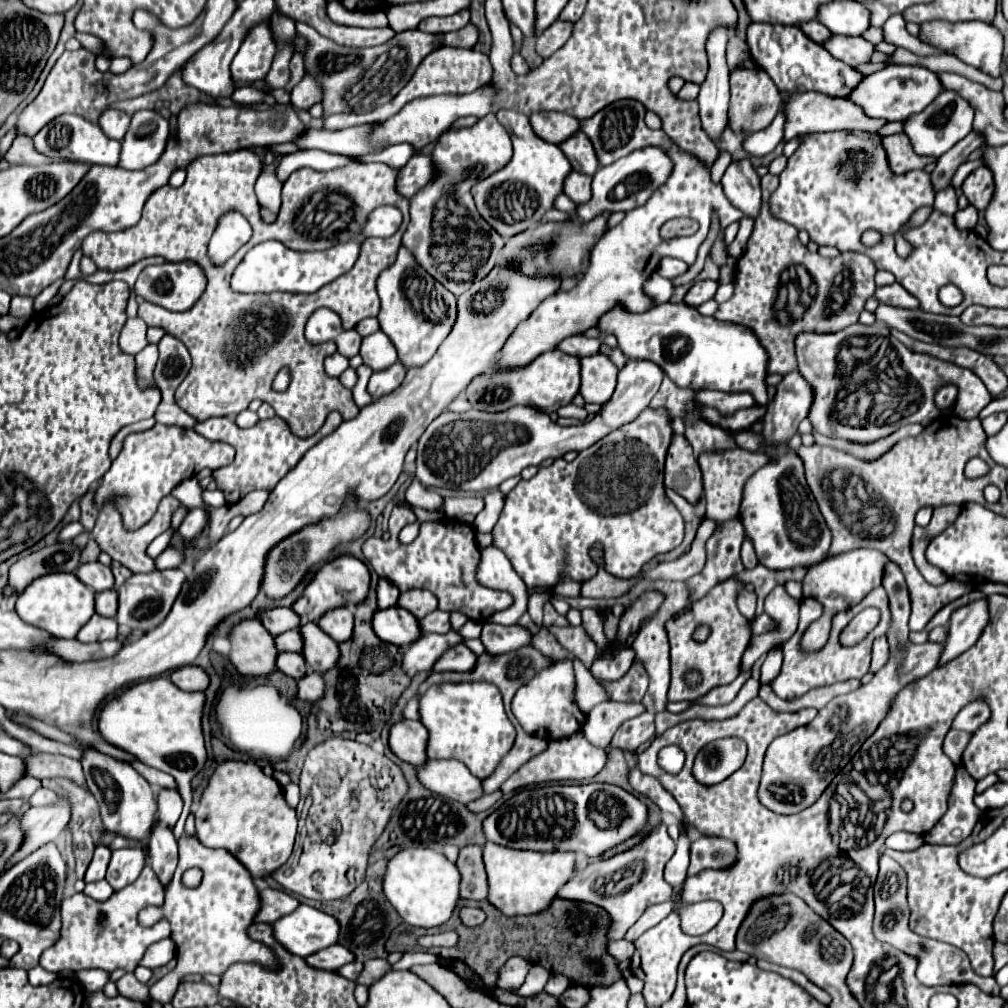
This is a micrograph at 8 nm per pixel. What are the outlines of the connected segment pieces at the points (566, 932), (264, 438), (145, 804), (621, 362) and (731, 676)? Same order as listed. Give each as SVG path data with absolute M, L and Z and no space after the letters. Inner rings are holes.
M554 899L548 909L534 913L534 915L516 915L506 917L500 911L494 911L486 901L458 901L460 907L480 907L486 913L486 921L478 927L464 927L458 919L458 913L454 913L444 929L454 929L458 933L456 947L450 949L428 949L430 953L444 957L444 959L458 959L464 961L486 987L494 987L498 979L498 969L506 959L518 955L528 959L532 965L542 965L550 973L562 973L570 977L574 983L580 985L610 985L616 979L620 979L620 971L616 969L616 961L606 955L606 911L600 907L590 907L588 903L572 903L566 899ZM594 961L598 963L598 969L594 973Z
M334 411L328 415L322 429L308 439L298 439L296 435L292 435L288 431L288 425L280 417L258 421L250 429L236 427L236 423L230 417L214 417L214 419L208 419L204 423L194 425L194 431L210 441L224 441L224 443L234 447L234 451L236 451L234 461L228 467L212 473L218 489L226 497L226 503L232 505L232 503L238 503L244 495L248 495L254 489L272 489L272 485L276 485L290 469L294 469L298 465L298 461L304 457L304 453L310 447L314 447L322 437L330 435L340 423L342 423L342 417Z
M94 749L84 751L82 767L86 785L92 791L94 799L98 801L100 819L106 831L136 841L148 853L148 837L156 823L158 809L156 809L156 797L152 795L152 789L146 783L146 779L142 779L142 775L138 775L128 763L118 763L116 759L102 755Z
M602 343L600 345L600 353L602 355L606 355L618 369L622 369L624 365L626 365L626 355L622 353L622 351L618 351L618 347L614 347L614 349L610 349L606 343Z
M728 579L720 585L716 585L700 601L692 603L684 615L672 617L666 623L666 633L670 639L670 665L672 665L672 681L670 681L670 689L668 689L668 701L696 701L696 699L704 697L710 689L728 685L738 677L742 655L750 643L750 621L746 617L742 617L736 607L736 593L742 587L744 587L744 583ZM700 623L708 623L712 627L712 633L704 643L696 643L692 639L692 633L694 633L696 625L700 625ZM688 669L696 669L701 673L702 681L696 689L688 689L682 679Z

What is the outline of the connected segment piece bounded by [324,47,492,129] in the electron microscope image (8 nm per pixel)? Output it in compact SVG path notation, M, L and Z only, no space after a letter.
M440 47L436 51L432 51L424 63L418 67L418 71L414 73L414 77L408 81L408 85L386 105L370 111L370 113L338 113L338 115L330 115L326 117L324 123L328 123L328 129L346 129L346 127L354 127L354 125L364 125L370 121L382 121L388 119L392 115L396 115L408 101L416 99L416 97L428 97L428 95L464 95L470 93L478 87L482 87L484 83L488 83L492 79L492 65L490 59L478 51L472 49L456 49L456 47Z

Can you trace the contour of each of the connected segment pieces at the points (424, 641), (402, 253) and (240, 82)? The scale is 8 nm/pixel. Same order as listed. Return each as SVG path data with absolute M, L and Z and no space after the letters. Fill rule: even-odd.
M448 631L446 635L420 635L414 643L404 649L402 655L402 671L406 675L416 675L420 671L430 671L434 659L450 647L450 643L460 643L460 635L456 631Z
M400 247L396 261L381 272L376 288L381 301L377 316L380 329L390 337L398 351L398 359L406 367L426 363L426 359L434 355L434 349L438 349L438 343L446 339L450 327L454 325L456 297L432 275L428 275L406 247Z
M258 23L252 27L230 65L234 89L262 81L272 67L276 51L278 47L270 23Z

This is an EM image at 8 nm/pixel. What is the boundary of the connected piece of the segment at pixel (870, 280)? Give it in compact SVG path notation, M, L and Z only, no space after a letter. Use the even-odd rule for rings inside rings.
M766 173L760 185L762 205L746 251L742 253L742 257L738 257L736 263L734 295L718 307L714 319L738 323L752 329L760 345L768 353L766 371L786 375L788 371L796 369L794 337L800 331L830 333L858 321L858 315L864 311L864 301L876 291L876 267L870 257L854 251L844 251L834 259L808 251L800 243L798 229L794 225L770 215L768 199L778 187L778 177ZM840 275L844 279L840 287L836 287Z

